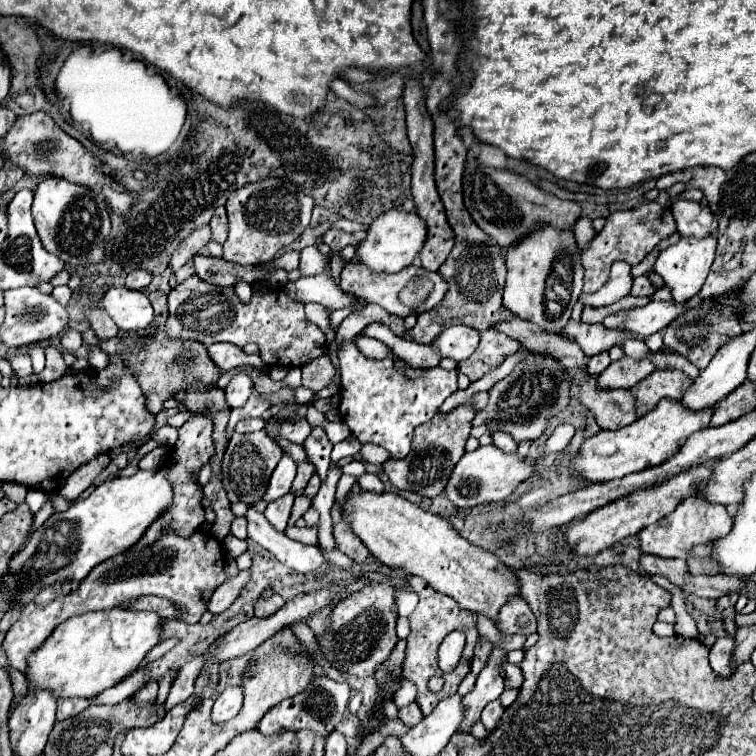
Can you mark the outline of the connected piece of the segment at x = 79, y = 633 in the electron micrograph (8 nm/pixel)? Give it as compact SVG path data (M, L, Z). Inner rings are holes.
M111 608L111 610L99 610L99 612L87 612L79 614L75 618L69 618L61 622L55 632L27 656L27 682L31 690L51 690L55 698L91 698L101 694L103 690L111 688L113 684L121 682L125 676L129 676L137 666L143 666L145 654L161 642L161 628L159 628L161 616L155 612L135 612L125 608Z

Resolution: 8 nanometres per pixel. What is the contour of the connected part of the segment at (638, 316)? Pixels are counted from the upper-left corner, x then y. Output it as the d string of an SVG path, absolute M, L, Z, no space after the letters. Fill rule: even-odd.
M653 300L649 306L625 310L605 318L605 328L621 328L639 336L651 336L667 328L673 320L683 316L689 310L685 304L675 304L671 300Z

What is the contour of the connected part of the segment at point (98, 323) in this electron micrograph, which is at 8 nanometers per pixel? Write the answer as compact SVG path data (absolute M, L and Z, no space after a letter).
M99 306L87 308L87 316L89 316L89 324L91 324L91 328L93 328L93 332L95 332L95 336L97 336L99 340L109 340L109 338L117 336L119 330L117 330L115 322L113 322L111 318L107 318L107 316L99 310Z

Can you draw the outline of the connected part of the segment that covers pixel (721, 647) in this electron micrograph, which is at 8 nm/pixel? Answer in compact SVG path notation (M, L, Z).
M725 636L725 638L717 638L717 642L711 646L711 668L715 670L715 674L719 674L721 678L729 678L731 676L731 658L733 658L733 638Z

